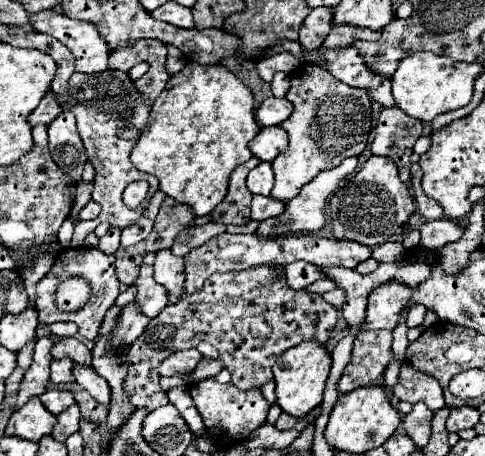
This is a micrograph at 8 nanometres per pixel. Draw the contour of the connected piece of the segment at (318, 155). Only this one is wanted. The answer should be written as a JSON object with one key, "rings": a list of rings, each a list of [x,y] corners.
{"rings":[[[301,63],[297,71],[291,73],[291,89],[285,97],[293,103],[295,111],[281,123],[281,127],[289,133],[289,147],[273,161],[275,185],[271,197],[281,201],[295,197],[319,171],[339,165],[345,157],[363,153],[371,127],[373,103],[369,91],[349,87],[311,63]]]}

